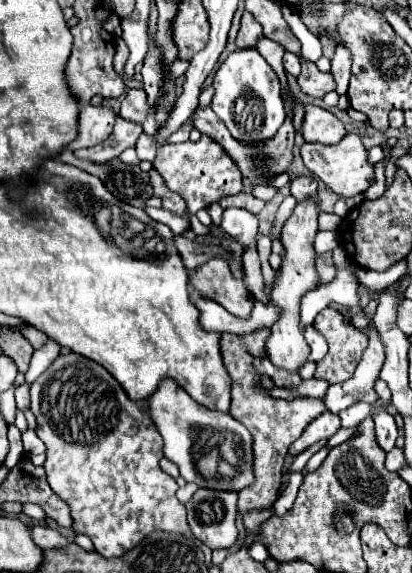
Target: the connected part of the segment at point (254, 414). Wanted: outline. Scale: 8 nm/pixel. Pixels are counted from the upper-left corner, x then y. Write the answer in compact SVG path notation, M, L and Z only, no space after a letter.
M222 333L220 337L220 353L228 375L232 377L232 407L230 415L236 421L246 425L254 439L254 483L240 491L238 511L244 517L250 511L262 511L272 507L272 501L278 497L278 489L282 483L282 465L288 455L288 445L302 435L308 421L326 411L322 399L274 399L266 393L256 393L254 385L258 385L258 371L252 367L252 355L240 345L240 339L232 333Z

